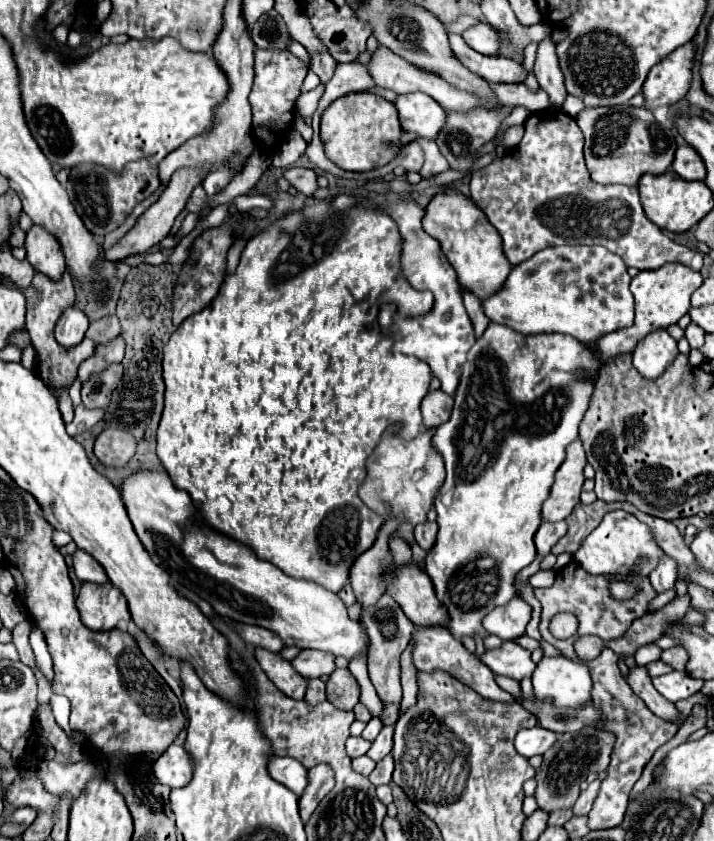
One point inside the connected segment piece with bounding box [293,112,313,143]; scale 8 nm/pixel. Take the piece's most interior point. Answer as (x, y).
(299, 124)

